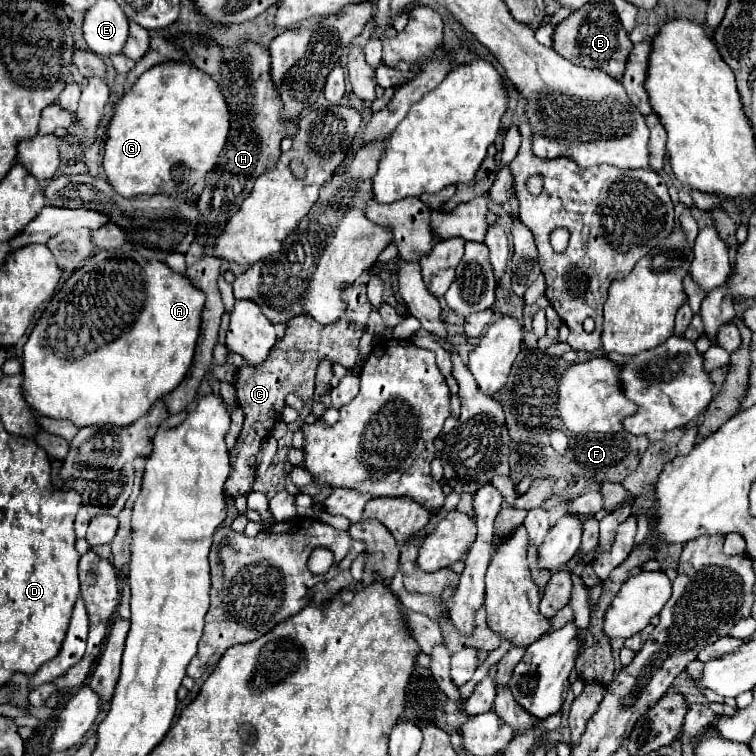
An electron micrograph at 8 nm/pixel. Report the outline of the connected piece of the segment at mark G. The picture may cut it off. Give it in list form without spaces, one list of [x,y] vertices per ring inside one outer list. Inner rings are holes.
[[[165,62],[165,64],[157,64],[153,68],[149,68],[149,72],[145,72],[135,84],[133,88],[121,98],[121,102],[115,108],[115,114],[111,118],[109,130],[107,130],[107,142],[105,142],[105,158],[103,158],[103,172],[105,178],[109,180],[109,184],[115,188],[115,192],[119,192],[125,198],[131,196],[139,196],[139,194],[157,194],[157,192],[165,192],[167,196],[173,194],[185,194],[187,190],[191,190],[201,178],[205,178],[205,174],[217,164],[217,156],[221,154],[221,150],[225,148],[225,142],[229,138],[229,124],[231,124],[231,116],[229,116],[229,104],[225,104],[225,96],[219,88],[219,84],[205,72],[201,72],[197,66],[189,64],[189,62]]]

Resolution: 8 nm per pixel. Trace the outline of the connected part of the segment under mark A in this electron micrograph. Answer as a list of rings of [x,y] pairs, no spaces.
[[[99,250],[83,268],[79,268],[63,286],[61,290],[51,298],[47,304],[45,312],[37,320],[27,344],[23,346],[23,396],[27,404],[41,416],[55,418],[55,420],[71,420],[79,428],[83,426],[101,426],[101,424],[113,424],[113,426],[127,426],[141,418],[149,408],[163,398],[167,392],[177,388],[181,384],[183,376],[191,368],[191,360],[195,354],[195,344],[199,338],[199,328],[201,328],[201,312],[205,304],[205,294],[199,288],[193,288],[189,284],[185,274],[173,272],[167,264],[163,262],[149,262],[149,260],[139,260],[139,258],[129,258],[123,254],[123,250]]]

